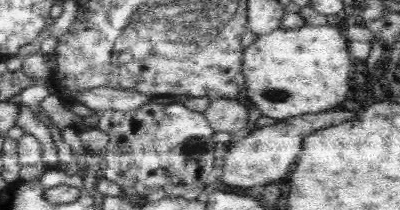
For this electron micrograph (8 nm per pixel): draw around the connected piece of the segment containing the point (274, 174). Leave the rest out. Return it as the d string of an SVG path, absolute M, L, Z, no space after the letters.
M335 108L315 114L303 114L277 121L272 125L255 130L247 138L235 142L229 150L223 176L220 180L224 186L241 186L251 188L259 184L271 184L275 180L281 180L287 172L291 172L291 164L295 164L295 156L299 156L304 137L319 128L327 128L331 124L343 124L343 120L351 120L357 114L350 109Z

